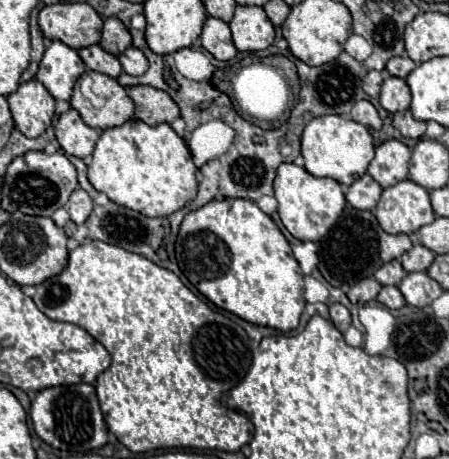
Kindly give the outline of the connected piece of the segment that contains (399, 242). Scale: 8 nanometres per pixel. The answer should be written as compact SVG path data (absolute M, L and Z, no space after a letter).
M345 208L331 232L319 242L319 272L333 286L351 286L359 280L371 278L379 266L401 258L413 244L407 234L387 234L373 212Z

